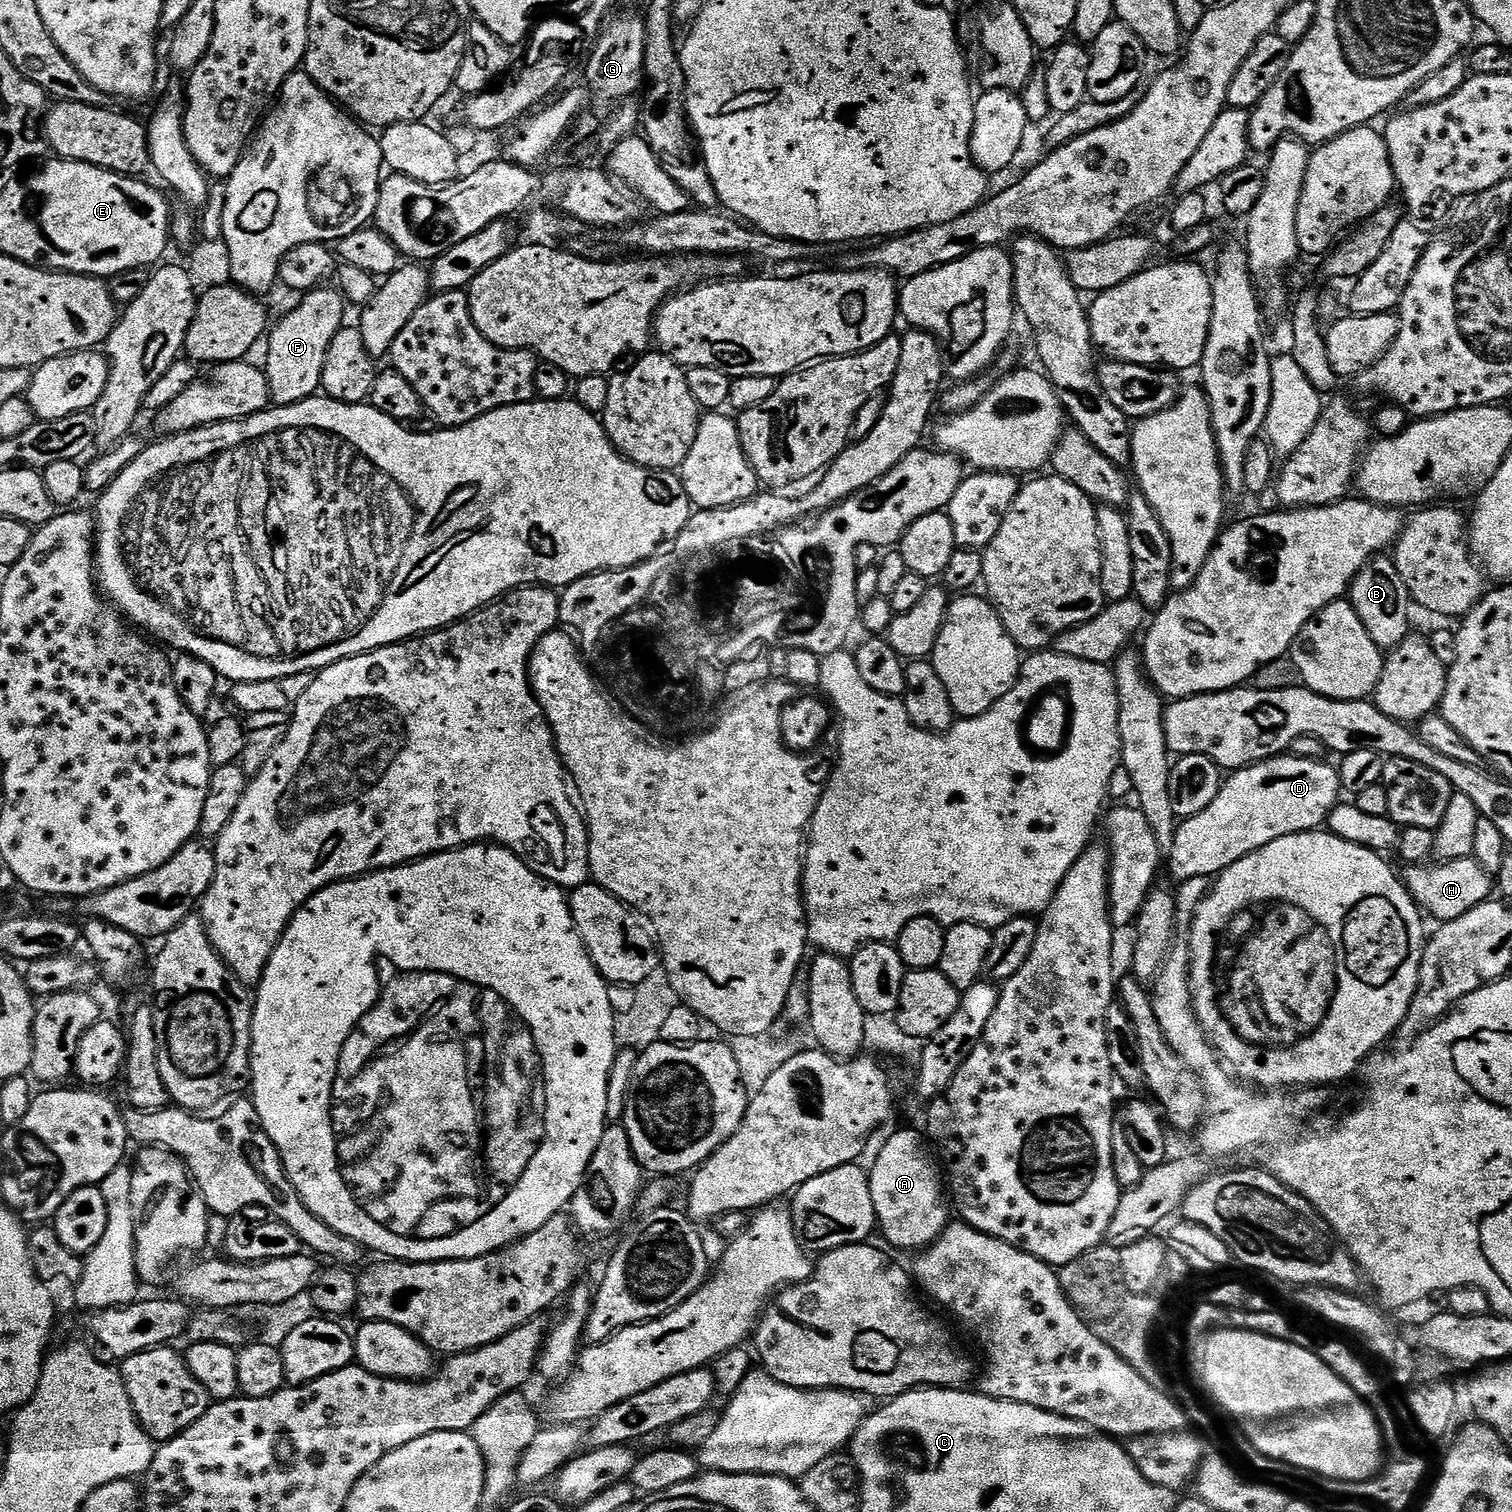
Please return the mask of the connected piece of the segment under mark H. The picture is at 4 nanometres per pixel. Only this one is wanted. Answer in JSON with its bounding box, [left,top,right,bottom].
[1402,856,1493,922]

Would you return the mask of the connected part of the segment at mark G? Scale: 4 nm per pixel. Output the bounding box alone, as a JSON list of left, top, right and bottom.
[584,15,647,105]

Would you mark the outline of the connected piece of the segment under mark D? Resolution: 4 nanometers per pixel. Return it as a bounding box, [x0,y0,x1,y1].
[1166,754,1342,882]

